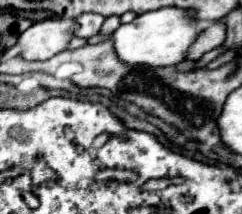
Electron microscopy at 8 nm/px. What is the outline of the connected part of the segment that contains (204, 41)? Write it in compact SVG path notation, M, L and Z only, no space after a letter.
M218 20L214 24L210 24L202 36L194 42L194 46L190 48L188 52L188 60L200 60L204 52L220 46L224 42L224 36L226 36L226 22L224 20Z

